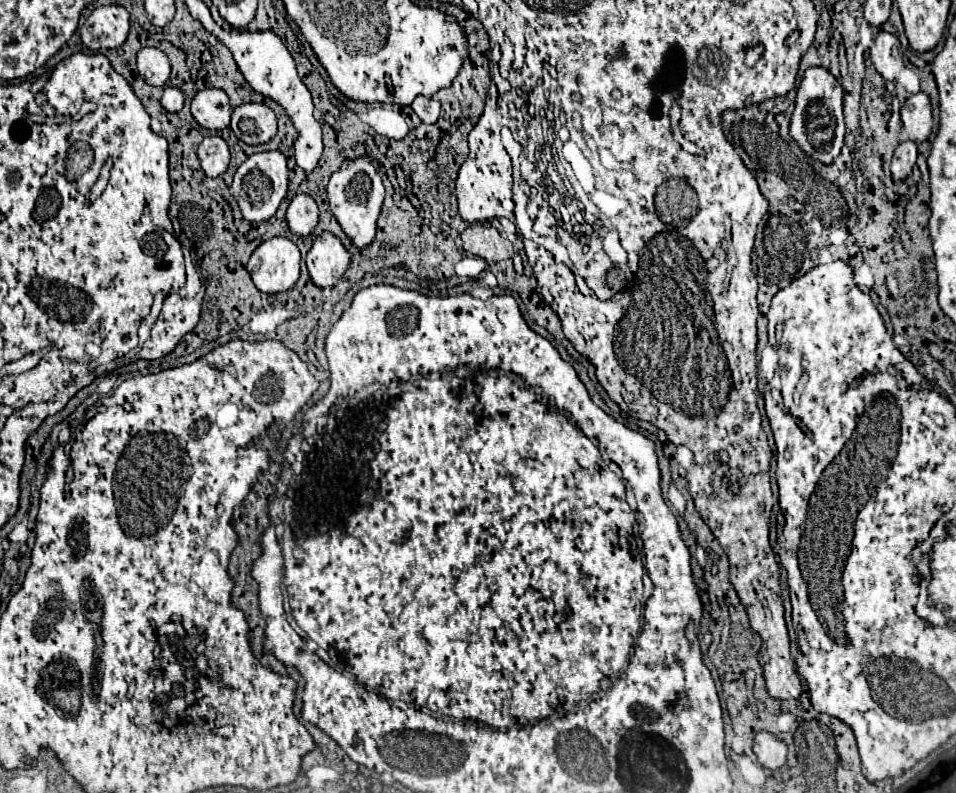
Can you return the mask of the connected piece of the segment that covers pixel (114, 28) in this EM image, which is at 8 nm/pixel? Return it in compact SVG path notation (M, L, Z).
M120 5L96 7L80 29L80 39L90 51L120 47L130 29L130 15Z

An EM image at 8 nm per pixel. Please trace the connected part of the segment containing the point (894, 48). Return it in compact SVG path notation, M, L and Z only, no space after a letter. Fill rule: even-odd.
M886 31L878 33L878 37L870 49L870 59L876 67L876 71L886 81L894 81L898 77L898 73L904 69L900 41L892 33L886 33Z

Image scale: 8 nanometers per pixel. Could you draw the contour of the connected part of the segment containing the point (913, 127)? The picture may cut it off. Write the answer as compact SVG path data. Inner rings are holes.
M926 93L910 95L902 107L902 125L910 141L926 141L932 133L932 107Z

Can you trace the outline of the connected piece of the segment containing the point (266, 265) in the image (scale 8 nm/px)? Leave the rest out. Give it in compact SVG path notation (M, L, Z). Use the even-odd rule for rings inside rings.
M274 237L252 253L246 269L262 293L288 291L300 277L300 251L290 239Z

